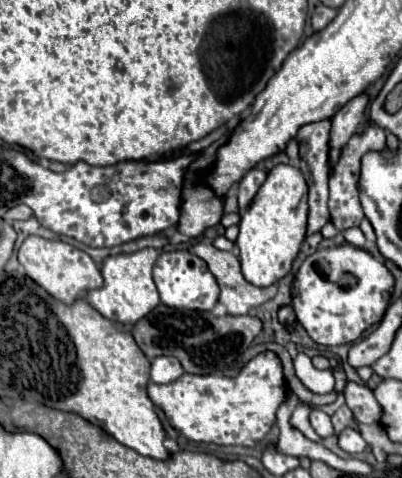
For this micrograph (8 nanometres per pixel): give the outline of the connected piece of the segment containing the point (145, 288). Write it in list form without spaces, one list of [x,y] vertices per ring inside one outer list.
[[[147,247],[141,249],[137,253],[129,253],[129,255],[111,255],[103,261],[103,279],[105,285],[101,289],[89,291],[87,293],[87,301],[107,319],[115,319],[123,325],[137,325],[137,321],[141,321],[141,317],[145,317],[145,313],[149,313],[149,309],[155,309],[159,305],[159,293],[153,281],[153,265],[157,259],[157,251]]]

